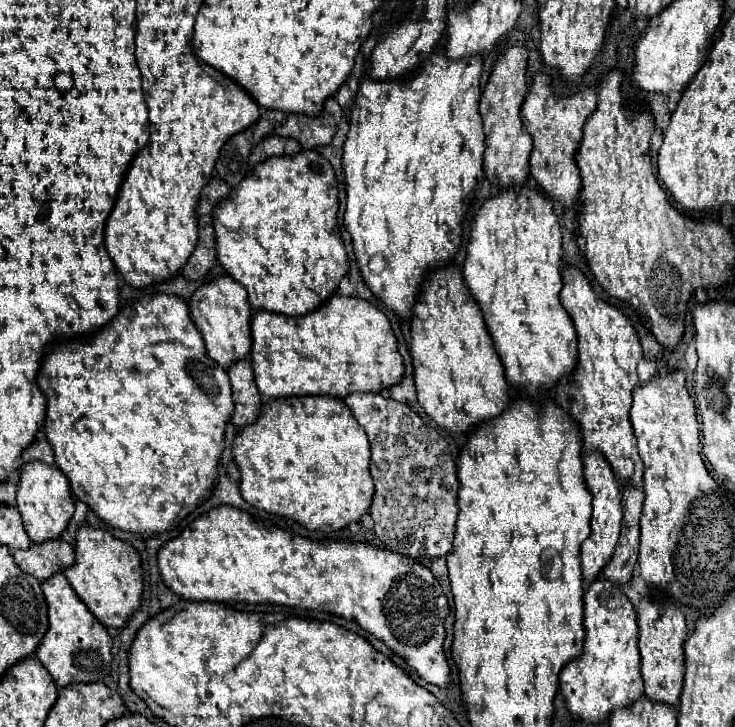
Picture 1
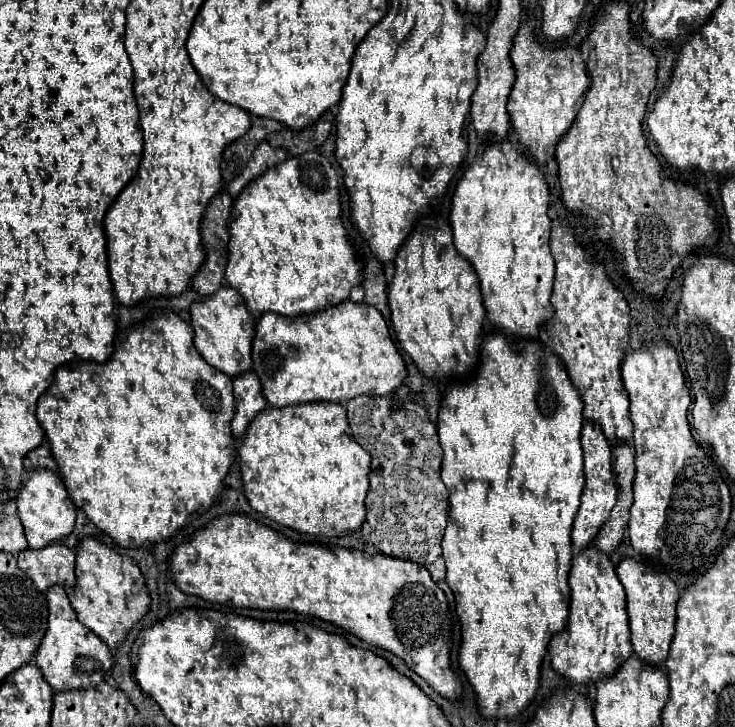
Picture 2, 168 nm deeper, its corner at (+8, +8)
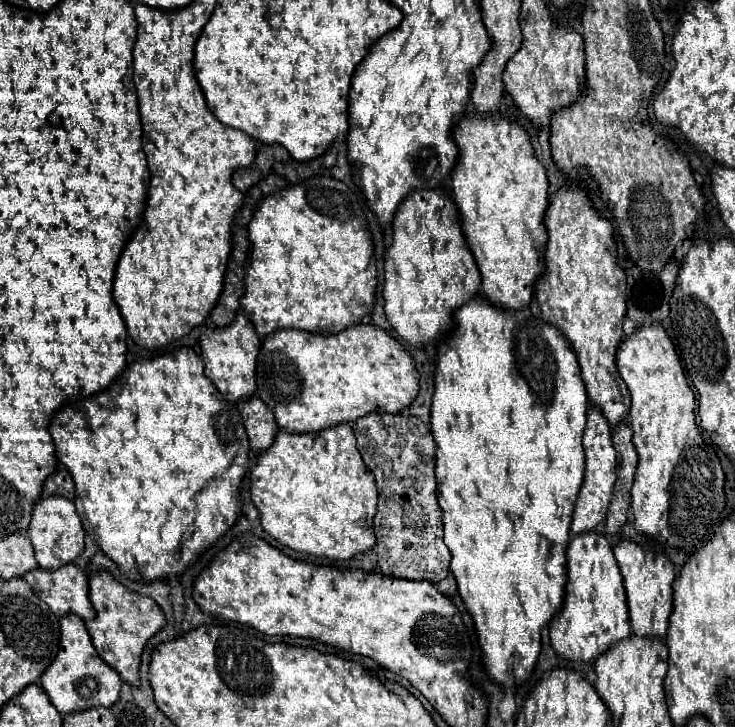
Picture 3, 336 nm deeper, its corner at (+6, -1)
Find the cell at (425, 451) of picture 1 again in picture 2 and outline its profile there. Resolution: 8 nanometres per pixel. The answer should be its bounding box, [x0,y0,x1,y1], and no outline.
[347,396,449,566]

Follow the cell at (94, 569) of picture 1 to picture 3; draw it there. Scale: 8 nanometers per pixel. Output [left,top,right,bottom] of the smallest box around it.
[85,569,165,685]

